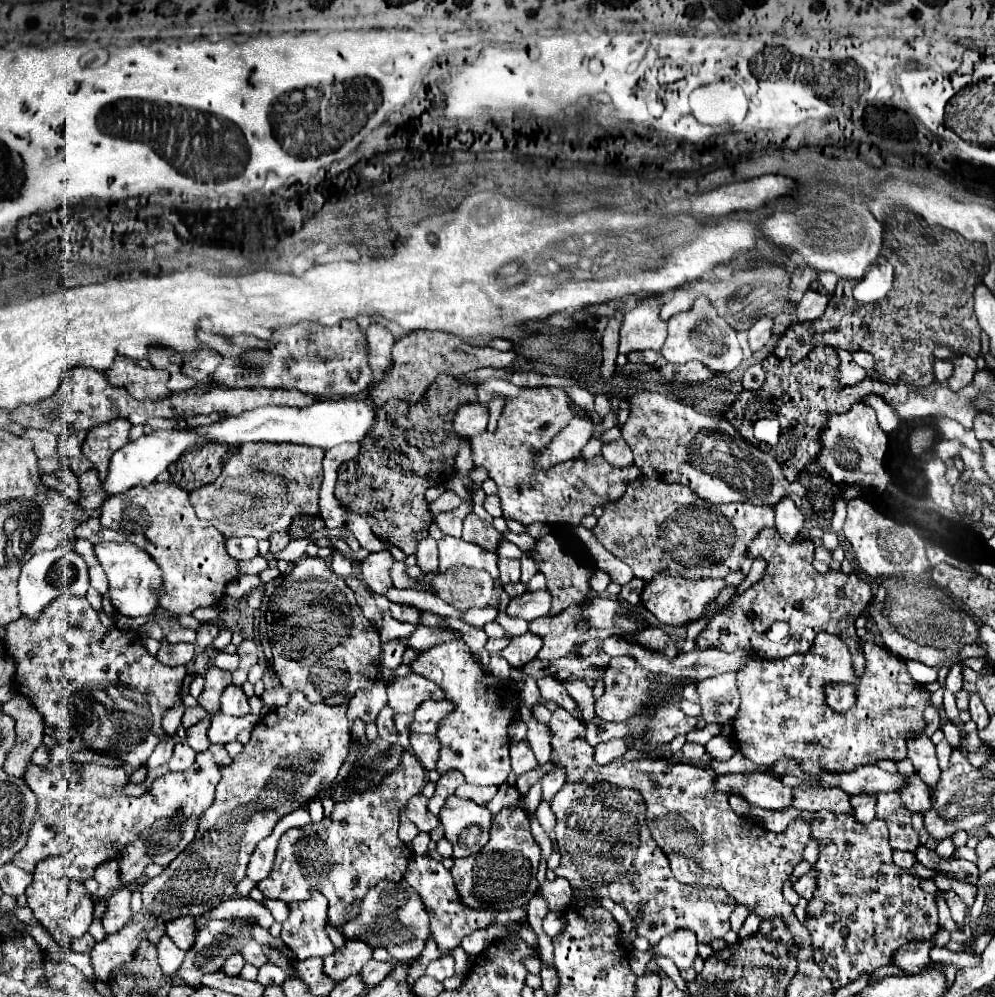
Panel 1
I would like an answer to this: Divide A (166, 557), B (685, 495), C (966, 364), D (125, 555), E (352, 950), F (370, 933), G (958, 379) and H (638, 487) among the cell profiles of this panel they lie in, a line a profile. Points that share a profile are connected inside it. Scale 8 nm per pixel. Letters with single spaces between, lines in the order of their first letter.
A
B H
C G
D
E
F

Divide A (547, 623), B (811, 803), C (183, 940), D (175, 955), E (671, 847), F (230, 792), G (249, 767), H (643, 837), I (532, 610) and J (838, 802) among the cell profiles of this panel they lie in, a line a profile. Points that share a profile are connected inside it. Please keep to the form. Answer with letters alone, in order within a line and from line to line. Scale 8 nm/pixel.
A
B J
C
D
E
F G
H
I

